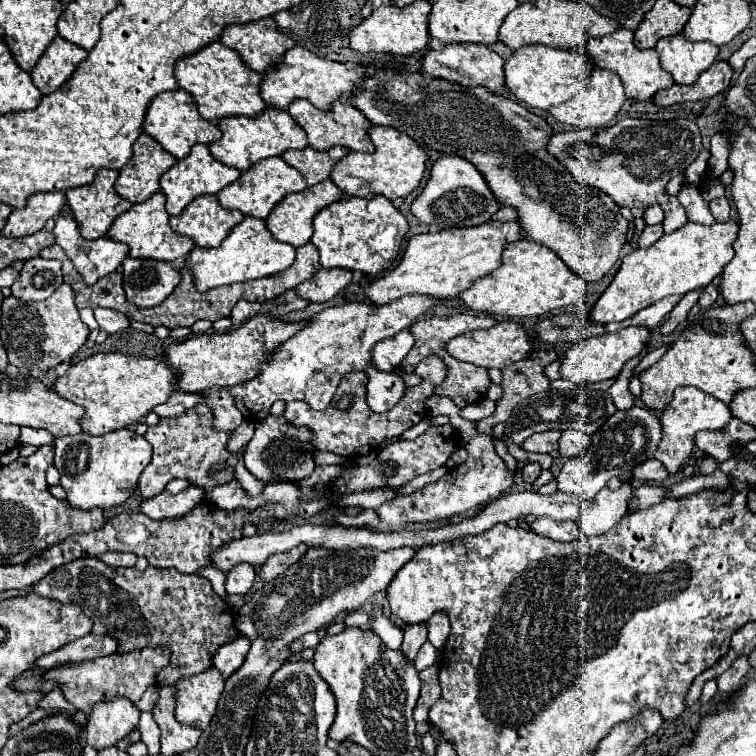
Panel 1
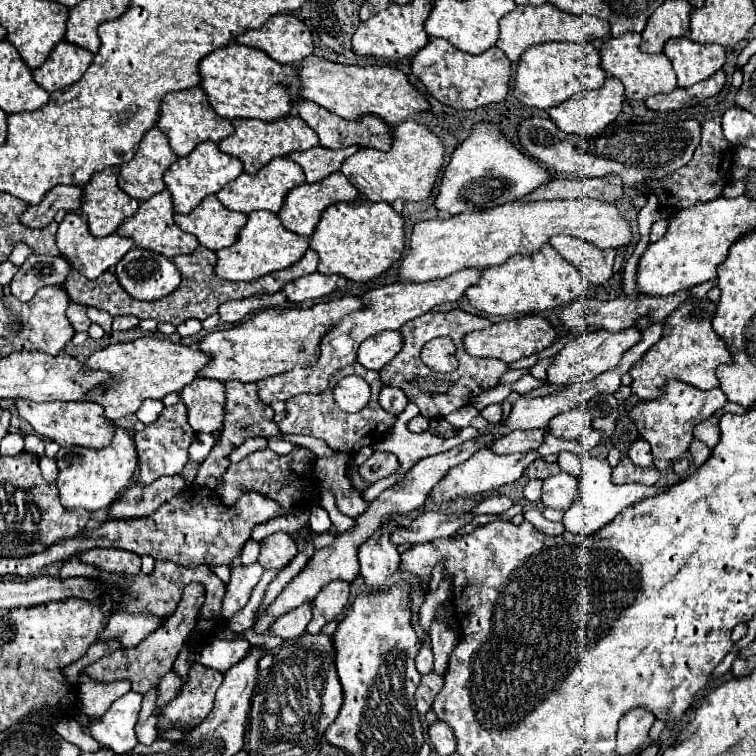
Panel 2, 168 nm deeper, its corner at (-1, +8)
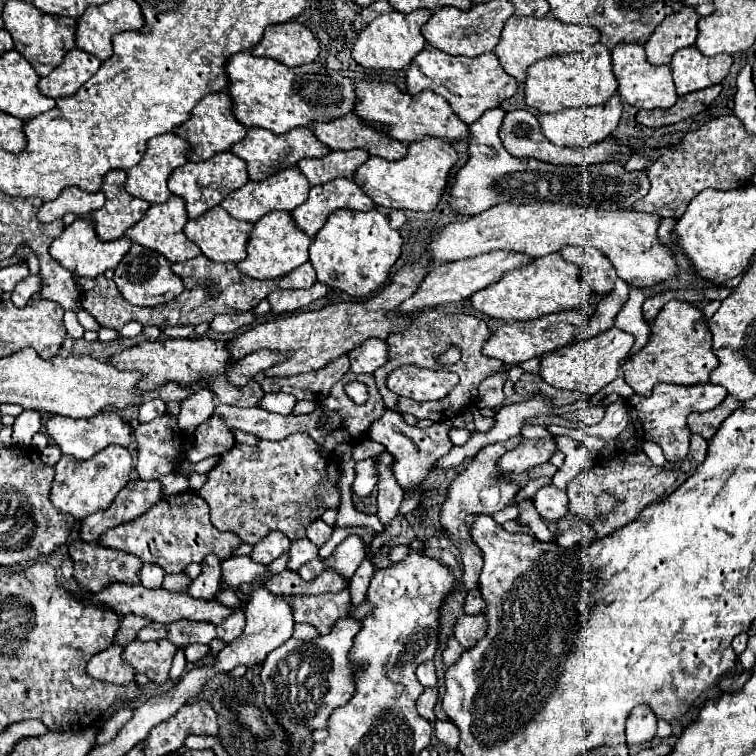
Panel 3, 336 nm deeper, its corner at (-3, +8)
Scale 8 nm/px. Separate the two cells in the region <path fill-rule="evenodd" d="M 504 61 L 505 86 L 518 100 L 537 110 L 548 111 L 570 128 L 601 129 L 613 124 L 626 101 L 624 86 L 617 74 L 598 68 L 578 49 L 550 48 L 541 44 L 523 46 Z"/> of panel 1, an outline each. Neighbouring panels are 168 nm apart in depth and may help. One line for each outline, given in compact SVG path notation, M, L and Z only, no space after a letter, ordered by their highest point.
M532 44L523 46L512 54L504 61L505 86L509 88L518 103L526 104L531 108L549 111L549 108L567 102L591 83L594 63L585 54L583 58L581 50L565 50Z
M594 65L589 86L582 92L574 94L567 102L549 108L548 112L559 122L568 124L570 128L601 129L613 124L619 118L621 107L625 101L624 86L617 74Z

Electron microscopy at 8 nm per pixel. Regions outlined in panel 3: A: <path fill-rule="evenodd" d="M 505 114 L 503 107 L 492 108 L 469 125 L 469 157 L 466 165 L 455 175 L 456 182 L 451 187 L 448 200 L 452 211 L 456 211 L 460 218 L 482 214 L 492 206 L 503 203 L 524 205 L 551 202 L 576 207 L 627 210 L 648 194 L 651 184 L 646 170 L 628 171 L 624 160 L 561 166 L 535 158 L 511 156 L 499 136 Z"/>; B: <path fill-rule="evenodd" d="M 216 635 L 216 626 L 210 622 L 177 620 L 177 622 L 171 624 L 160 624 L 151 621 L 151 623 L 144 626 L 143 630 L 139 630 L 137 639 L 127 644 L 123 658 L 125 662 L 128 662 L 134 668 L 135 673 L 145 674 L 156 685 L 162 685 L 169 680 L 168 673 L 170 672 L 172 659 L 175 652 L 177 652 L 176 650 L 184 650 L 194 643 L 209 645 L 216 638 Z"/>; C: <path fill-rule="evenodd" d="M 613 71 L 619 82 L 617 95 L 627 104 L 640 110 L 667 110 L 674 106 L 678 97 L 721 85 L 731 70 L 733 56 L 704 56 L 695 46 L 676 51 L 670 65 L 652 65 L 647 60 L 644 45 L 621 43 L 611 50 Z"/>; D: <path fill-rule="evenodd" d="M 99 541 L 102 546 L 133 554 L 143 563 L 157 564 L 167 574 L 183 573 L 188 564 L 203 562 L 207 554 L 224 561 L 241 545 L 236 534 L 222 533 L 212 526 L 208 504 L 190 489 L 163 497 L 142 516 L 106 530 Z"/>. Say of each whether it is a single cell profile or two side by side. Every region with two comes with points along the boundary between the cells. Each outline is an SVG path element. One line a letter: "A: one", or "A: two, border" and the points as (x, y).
A: one
B: two, border (137, 639), (142, 641), (167, 639), (179, 648)
C: two, border (670, 65), (669, 68), (672, 72), (675, 93), (679, 96)
D: one

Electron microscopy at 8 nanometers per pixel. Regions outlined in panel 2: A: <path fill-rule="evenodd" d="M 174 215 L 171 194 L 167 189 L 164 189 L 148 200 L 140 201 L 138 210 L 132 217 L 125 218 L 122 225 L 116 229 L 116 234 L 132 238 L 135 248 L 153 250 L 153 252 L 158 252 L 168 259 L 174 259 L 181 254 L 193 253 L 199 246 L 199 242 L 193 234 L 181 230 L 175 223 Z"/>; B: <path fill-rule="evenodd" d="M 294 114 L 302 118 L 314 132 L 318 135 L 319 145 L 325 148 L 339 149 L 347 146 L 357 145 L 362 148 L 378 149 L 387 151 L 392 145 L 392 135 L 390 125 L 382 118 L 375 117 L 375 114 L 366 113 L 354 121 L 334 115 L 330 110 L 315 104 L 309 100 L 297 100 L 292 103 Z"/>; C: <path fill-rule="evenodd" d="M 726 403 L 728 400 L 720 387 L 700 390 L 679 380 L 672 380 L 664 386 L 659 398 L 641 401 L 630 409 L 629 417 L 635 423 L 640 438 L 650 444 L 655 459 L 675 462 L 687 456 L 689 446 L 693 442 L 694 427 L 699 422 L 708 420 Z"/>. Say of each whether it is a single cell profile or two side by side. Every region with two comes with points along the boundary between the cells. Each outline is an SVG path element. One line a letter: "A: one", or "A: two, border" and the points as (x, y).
A: one
B: one
C: one

